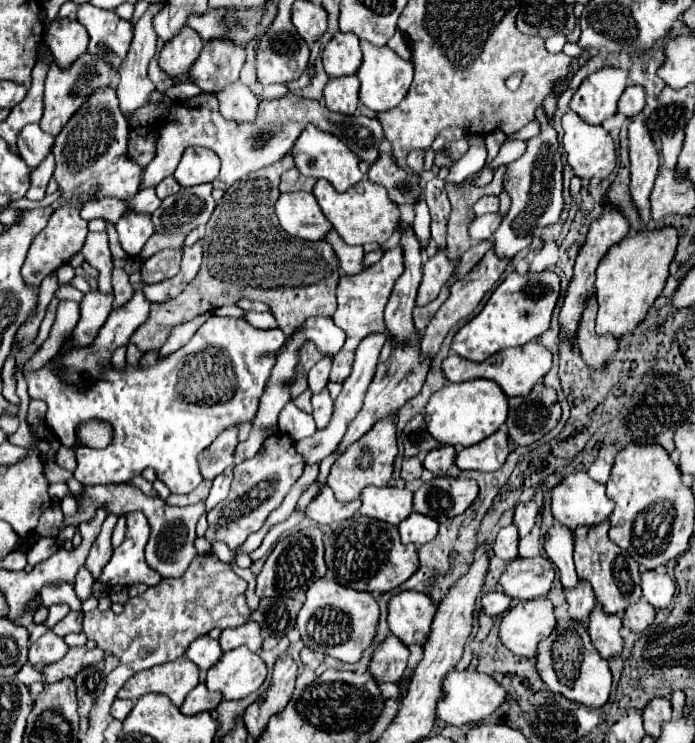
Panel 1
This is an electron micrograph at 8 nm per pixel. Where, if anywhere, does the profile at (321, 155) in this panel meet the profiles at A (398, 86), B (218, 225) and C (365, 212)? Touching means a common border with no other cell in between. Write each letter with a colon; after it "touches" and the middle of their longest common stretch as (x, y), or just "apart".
A: apart
B: touches (293, 159)
C: touches (336, 189)

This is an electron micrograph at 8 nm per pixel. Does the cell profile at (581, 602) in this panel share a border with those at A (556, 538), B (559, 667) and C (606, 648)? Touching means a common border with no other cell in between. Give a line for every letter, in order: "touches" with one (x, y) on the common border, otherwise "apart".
A: touches (572, 586)
B: touches (576, 620)
C: touches (590, 611)

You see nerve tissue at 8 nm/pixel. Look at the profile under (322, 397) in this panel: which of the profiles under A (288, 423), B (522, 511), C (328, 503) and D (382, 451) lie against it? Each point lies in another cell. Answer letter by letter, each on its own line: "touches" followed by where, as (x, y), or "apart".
A: touches (314, 421)
B: apart
C: apart
D: apart

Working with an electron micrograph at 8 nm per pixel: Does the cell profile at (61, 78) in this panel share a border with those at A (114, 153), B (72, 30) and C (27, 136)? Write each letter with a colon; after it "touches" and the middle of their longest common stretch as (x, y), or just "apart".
A: touches (80, 107)
B: touches (72, 62)
C: touches (44, 130)

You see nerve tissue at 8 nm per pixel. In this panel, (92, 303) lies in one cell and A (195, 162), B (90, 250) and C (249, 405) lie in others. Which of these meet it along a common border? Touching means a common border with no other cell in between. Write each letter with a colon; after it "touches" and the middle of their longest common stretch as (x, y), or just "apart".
A: apart
B: touches (103, 292)
C: touches (73, 340)

